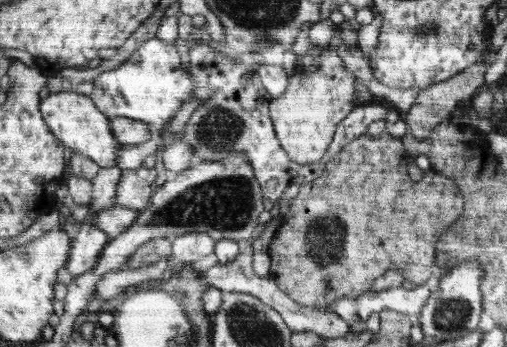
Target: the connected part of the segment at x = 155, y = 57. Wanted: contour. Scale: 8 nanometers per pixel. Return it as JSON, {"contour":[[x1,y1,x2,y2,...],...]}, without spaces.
{"contour":[[153,38,136,49,118,69,102,72,95,79,94,91,89,97,106,117,141,121,158,137,162,129,172,131,170,123,178,115,180,107,195,97,195,84,190,70,182,67,176,45]]}

